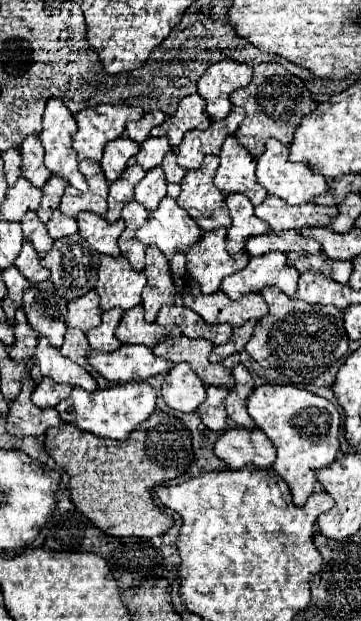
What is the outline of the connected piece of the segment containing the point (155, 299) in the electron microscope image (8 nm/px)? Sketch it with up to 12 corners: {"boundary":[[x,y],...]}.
{"boundary":[[154,245],[146,249],[142,293],[146,321],[176,295],[170,265]]}

